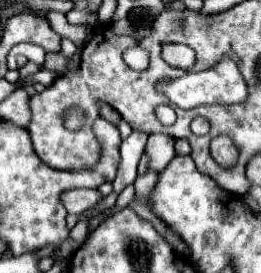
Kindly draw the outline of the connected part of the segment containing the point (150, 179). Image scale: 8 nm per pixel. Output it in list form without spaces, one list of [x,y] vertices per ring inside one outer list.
[[[148,171],[146,175],[142,175],[142,177],[136,179],[136,183],[134,183],[136,195],[138,195],[140,199],[148,199],[148,195],[150,195],[152,189],[156,187],[156,183],[158,183],[158,175],[156,175],[154,171]]]

